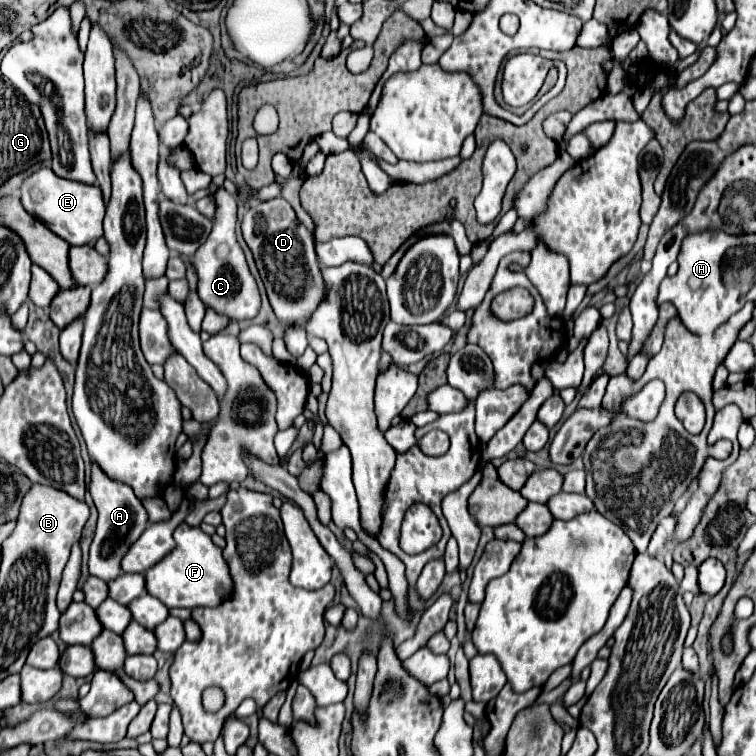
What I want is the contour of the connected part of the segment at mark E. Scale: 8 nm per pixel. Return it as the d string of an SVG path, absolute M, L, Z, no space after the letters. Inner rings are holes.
M42 168L26 178L26 182L22 184L22 206L28 214L42 220L54 234L58 234L72 246L94 244L98 238L104 236L104 200L100 186L58 178L50 168Z

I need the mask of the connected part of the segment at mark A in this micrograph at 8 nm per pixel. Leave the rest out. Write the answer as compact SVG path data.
M92 464L92 484L90 494L94 498L94 504L98 508L98 528L94 534L94 542L90 546L90 560L88 568L92 576L98 576L106 582L118 578L122 574L122 558L130 550L130 546L140 538L140 534L148 526L148 512L142 506L142 502L136 498L136 494L130 490L130 486L122 486L120 482L110 482L98 466Z

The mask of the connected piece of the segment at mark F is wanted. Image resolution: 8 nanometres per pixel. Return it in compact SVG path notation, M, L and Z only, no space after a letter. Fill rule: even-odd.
M182 522L174 530L176 548L166 560L146 570L146 590L156 596L168 608L198 608L198 606L218 606L228 594L234 592L234 580L230 576L230 568L222 556L222 548L218 548L212 538L196 526L188 526Z

